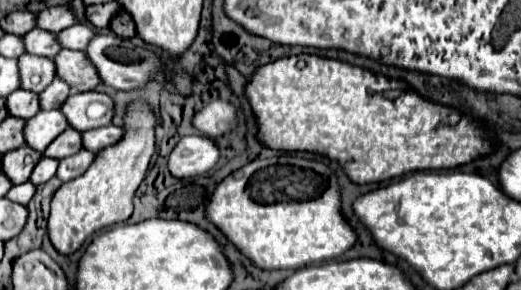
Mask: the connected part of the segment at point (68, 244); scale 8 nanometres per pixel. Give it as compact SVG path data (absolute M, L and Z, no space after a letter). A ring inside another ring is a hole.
M133 102L129 106L125 118L125 136L119 144L105 148L99 152L99 160L91 164L83 176L65 182L51 200L51 214L49 214L49 240L55 250L63 256L71 256L77 252L87 236L103 230L105 226L119 224L129 220L133 214L133 194L139 188L149 160L155 150L155 134L153 134L155 118L147 104Z

